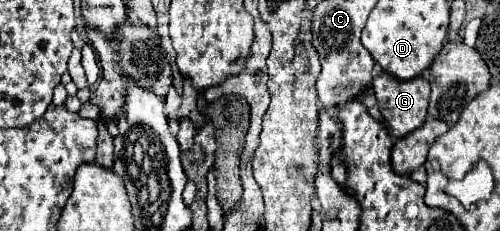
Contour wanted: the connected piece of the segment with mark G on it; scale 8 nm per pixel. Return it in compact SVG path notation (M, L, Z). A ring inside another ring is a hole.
M380 73L372 81L372 89L374 89L374 95L378 99L380 113L382 113L384 121L390 127L394 137L400 139L400 137L412 133L414 129L418 129L424 123L426 109L428 109L428 99L430 99L430 83L424 77L414 77L410 81L400 81L390 73Z

